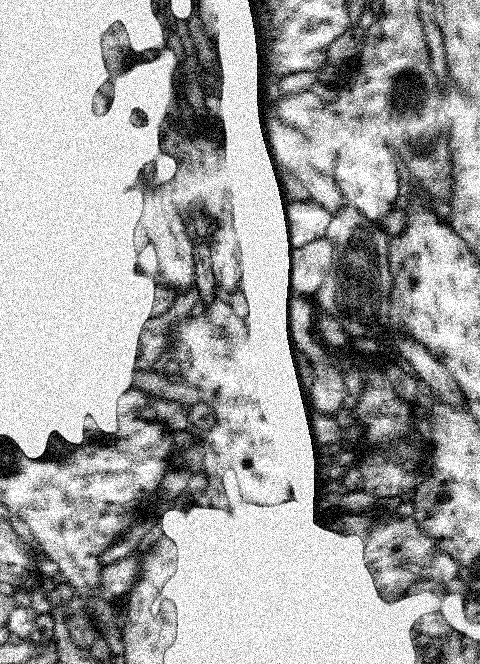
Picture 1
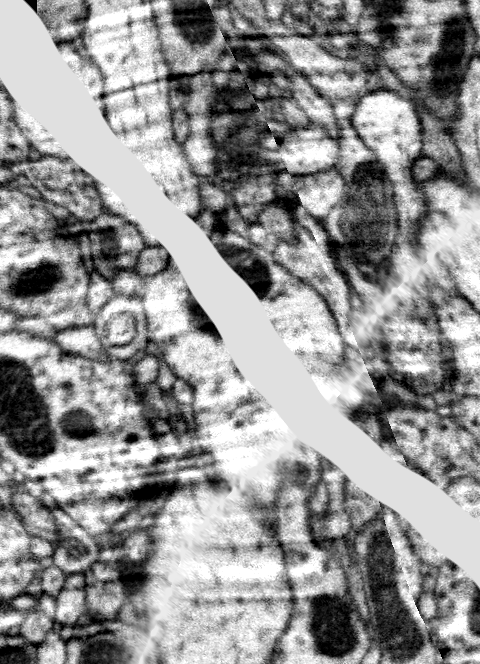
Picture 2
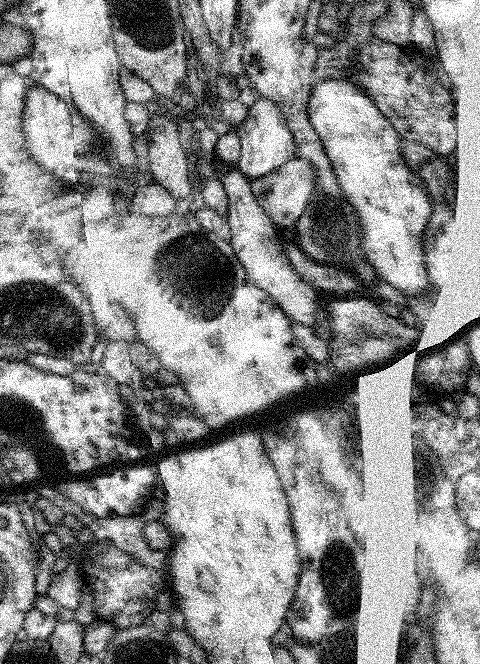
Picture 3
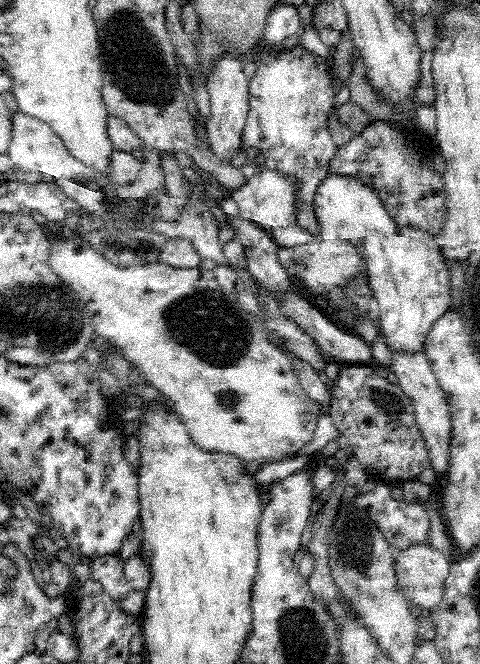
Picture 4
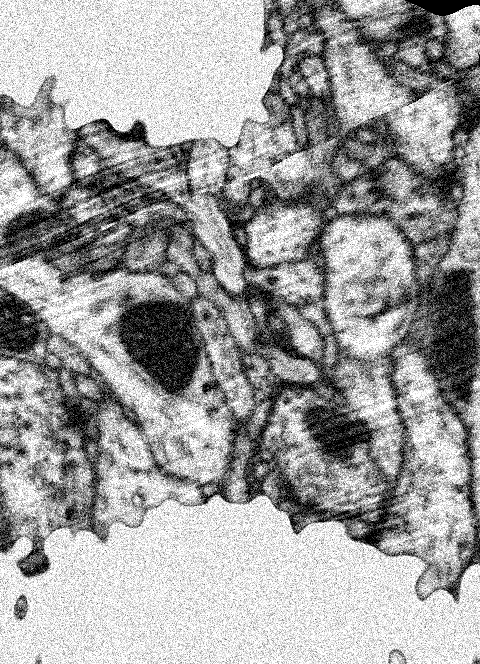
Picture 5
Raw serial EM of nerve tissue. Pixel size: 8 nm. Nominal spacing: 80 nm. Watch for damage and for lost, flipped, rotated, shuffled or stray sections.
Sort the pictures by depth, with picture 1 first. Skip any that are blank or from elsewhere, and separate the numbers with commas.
1, 2, 3, 4, 5

